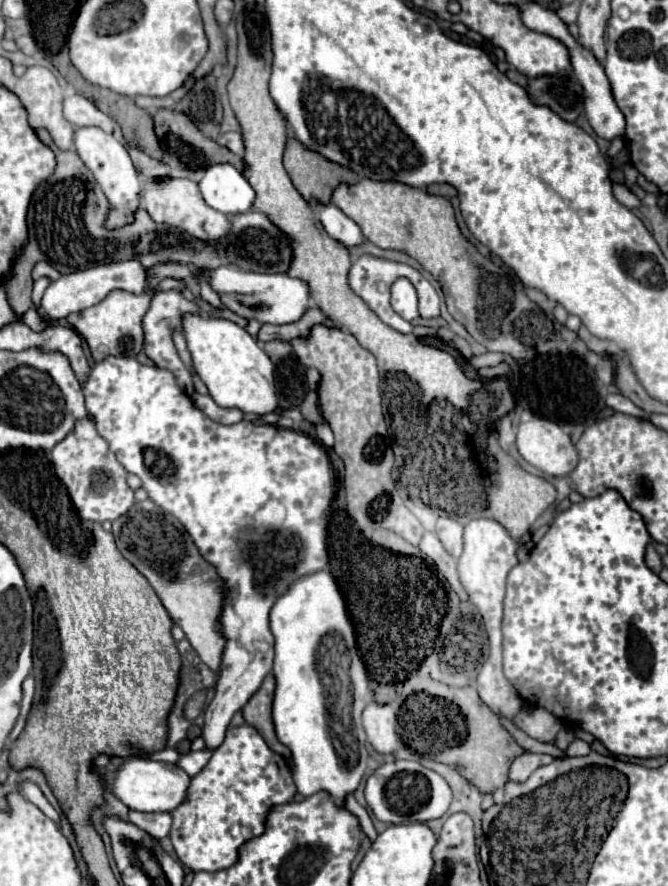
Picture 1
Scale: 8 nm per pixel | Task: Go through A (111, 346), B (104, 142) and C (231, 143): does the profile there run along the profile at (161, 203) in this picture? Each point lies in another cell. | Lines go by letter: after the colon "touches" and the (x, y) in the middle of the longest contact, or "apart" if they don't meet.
A: apart
B: touches (141, 193)
C: apart

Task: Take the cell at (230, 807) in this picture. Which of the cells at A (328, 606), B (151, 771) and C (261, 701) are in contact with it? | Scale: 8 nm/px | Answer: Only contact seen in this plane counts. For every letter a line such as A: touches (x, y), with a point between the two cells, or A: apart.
A: touches (292, 777)
B: touches (184, 797)
C: touches (266, 741)

